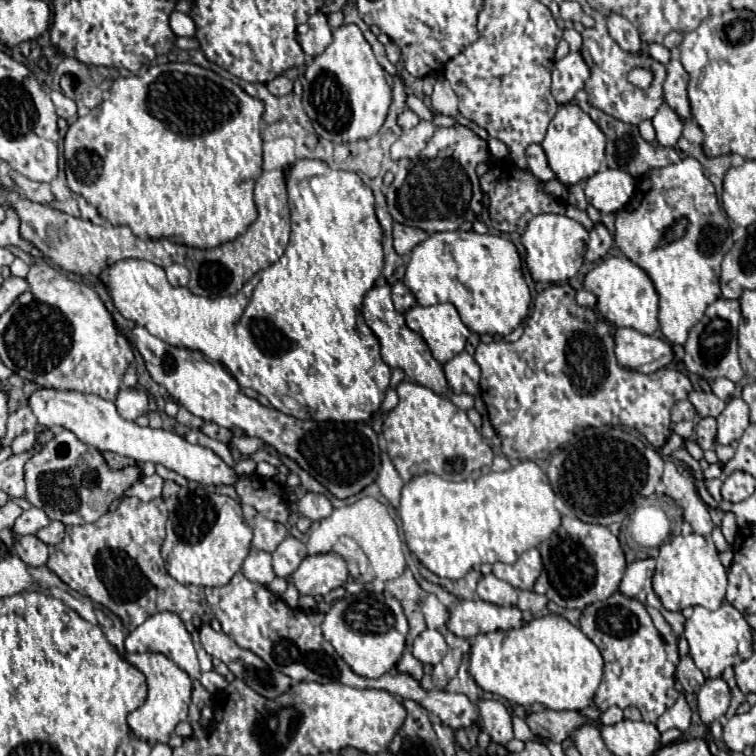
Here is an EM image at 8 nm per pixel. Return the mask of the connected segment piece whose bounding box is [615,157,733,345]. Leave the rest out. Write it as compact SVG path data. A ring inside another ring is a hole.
M687 157L641 175L633 199L617 213L615 245L653 281L659 295L659 323L665 339L683 345L689 329L703 317L707 305L721 295L721 261L733 245L727 213L717 203L715 187L705 177L703 165ZM683 217L687 219L685 237L661 245L663 235Z

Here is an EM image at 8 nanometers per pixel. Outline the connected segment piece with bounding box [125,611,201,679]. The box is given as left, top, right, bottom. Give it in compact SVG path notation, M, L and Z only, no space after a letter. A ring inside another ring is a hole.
M161 611L151 615L143 625L139 625L137 629L133 629L127 639L125 639L125 649L127 653L145 653L145 651L155 651L155 653L163 653L167 655L171 661L175 661L183 671L187 671L187 675L191 679L199 679L201 677L201 669L199 669L199 661L197 661L197 653L193 649L193 641L189 631L185 629L185 623L181 621L181 617L177 613L171 611Z

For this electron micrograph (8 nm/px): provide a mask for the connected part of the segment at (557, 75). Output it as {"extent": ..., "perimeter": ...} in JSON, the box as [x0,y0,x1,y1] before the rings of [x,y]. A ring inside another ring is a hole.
{"extent":[551,53,589,105],"perimeter":[[[569,53],[567,57],[555,61],[553,85],[551,85],[551,93],[555,101],[561,105],[573,101],[575,93],[583,89],[587,77],[589,77],[589,69],[581,53]]]}

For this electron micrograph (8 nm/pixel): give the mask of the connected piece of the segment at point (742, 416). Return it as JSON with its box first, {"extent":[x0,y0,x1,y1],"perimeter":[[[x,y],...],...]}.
{"extent":[717,397,749,445],"perimeter":[[[731,397],[723,413],[717,417],[717,443],[731,445],[739,441],[743,431],[749,425],[749,407],[741,397]]]}

